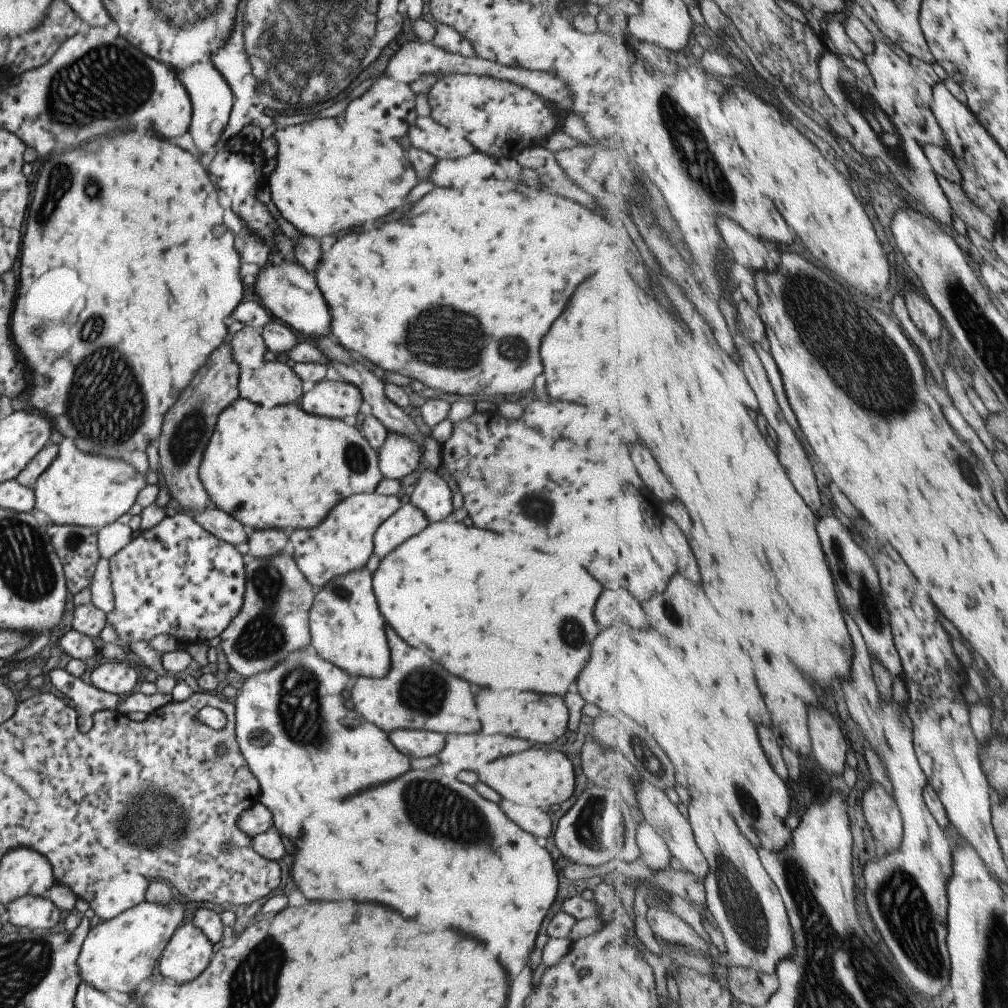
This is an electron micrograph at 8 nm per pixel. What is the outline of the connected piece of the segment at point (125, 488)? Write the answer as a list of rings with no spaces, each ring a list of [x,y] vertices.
[[[70,438],[61,440],[55,458],[32,484],[34,508],[56,525],[81,525],[99,528],[116,521],[135,502],[137,492],[145,486],[144,475],[127,460],[84,453]]]

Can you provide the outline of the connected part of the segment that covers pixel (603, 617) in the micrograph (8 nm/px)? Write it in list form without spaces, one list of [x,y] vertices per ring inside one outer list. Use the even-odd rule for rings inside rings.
[[[603,590],[593,606],[593,618],[599,628],[625,622],[633,628],[647,626],[643,606],[627,590]]]

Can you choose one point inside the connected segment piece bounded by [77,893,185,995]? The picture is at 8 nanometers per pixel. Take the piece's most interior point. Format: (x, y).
(117, 954)

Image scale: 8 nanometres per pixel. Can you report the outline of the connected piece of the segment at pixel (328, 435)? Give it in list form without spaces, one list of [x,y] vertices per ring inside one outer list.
[[[237,390],[237,402],[229,404],[229,408],[225,408],[223,412],[217,415],[213,432],[205,445],[198,466],[199,480],[211,503],[222,511],[227,511],[234,519],[237,519],[247,528],[248,531],[281,529],[289,532],[291,528],[313,528],[315,524],[319,524],[324,519],[331,506],[334,507],[340,500],[347,498],[349,495],[374,492],[375,486],[383,478],[383,475],[379,472],[376,452],[370,447],[370,444],[365,440],[360,430],[353,426],[348,426],[343,422],[343,419],[321,418],[321,416],[307,414],[301,408],[301,405],[295,401],[289,402],[285,398],[283,404],[267,404],[267,402],[265,404],[253,404],[247,398],[241,398],[239,390]]]

